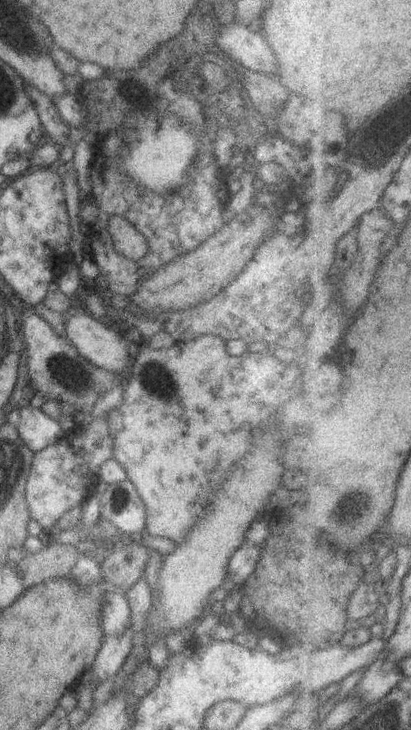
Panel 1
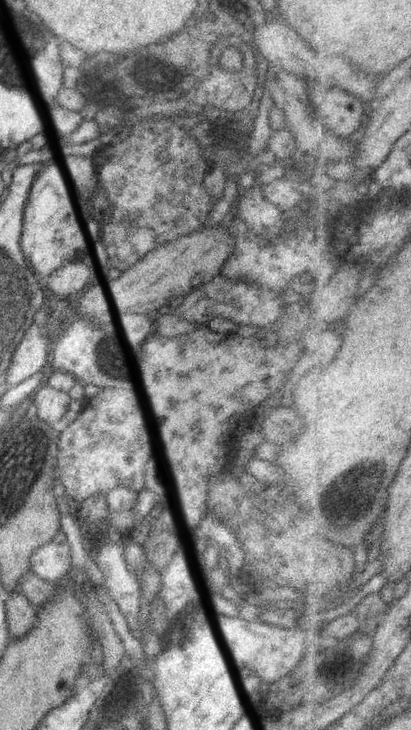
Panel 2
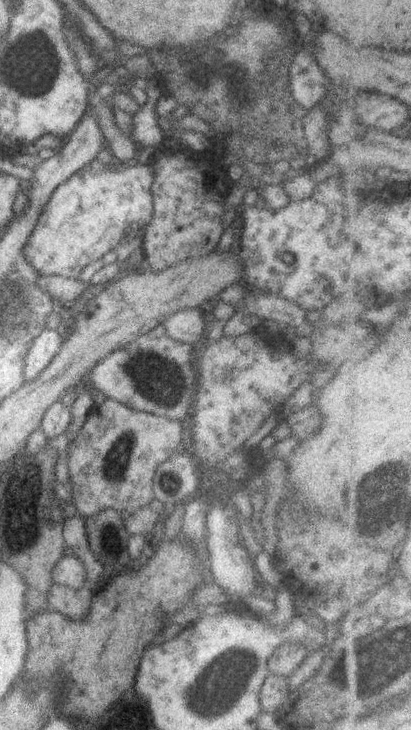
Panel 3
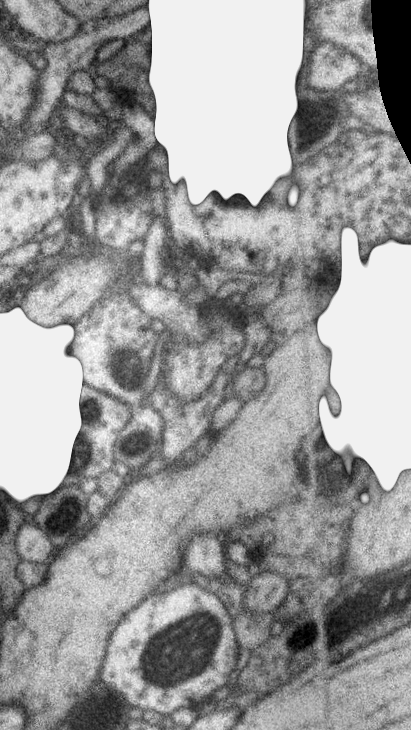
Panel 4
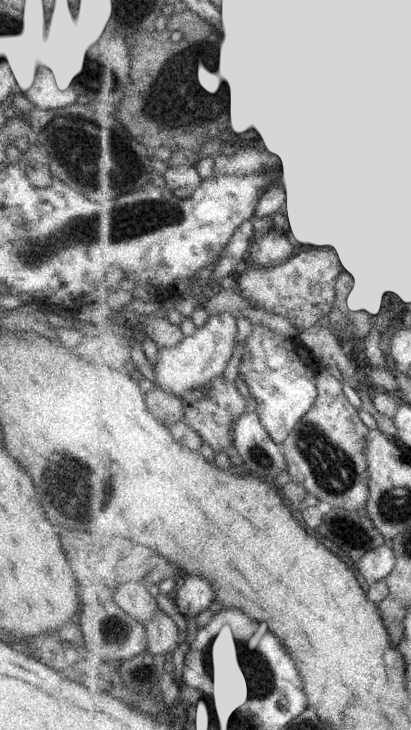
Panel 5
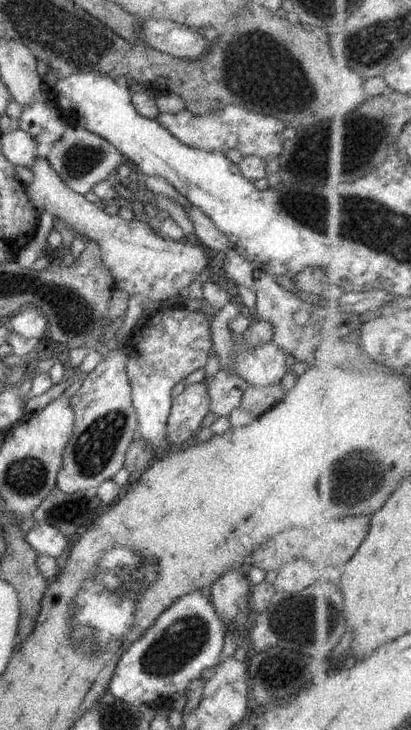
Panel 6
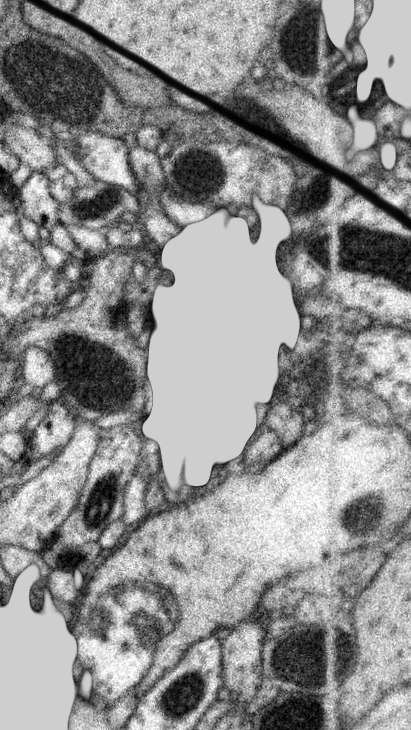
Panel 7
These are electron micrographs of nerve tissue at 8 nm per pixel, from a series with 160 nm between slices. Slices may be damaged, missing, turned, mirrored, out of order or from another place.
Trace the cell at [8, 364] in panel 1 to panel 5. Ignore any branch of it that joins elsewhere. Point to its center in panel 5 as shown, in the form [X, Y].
[407, 345]

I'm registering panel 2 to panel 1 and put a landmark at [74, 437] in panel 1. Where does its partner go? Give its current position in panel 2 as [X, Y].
[105, 408]

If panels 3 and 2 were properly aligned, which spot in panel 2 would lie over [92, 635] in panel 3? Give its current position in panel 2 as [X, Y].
[77, 632]

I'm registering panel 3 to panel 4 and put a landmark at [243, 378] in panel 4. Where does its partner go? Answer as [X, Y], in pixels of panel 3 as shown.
[288, 419]

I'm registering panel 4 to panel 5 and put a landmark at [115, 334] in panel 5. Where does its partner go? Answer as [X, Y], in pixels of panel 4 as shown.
[288, 313]

